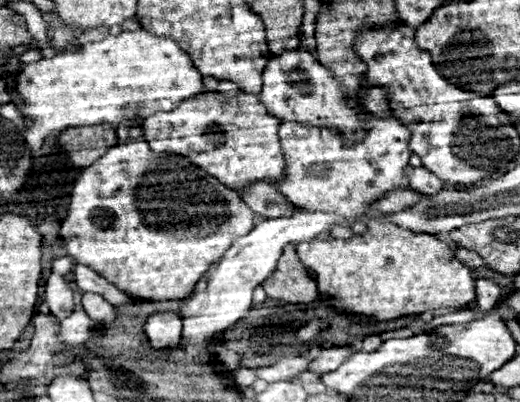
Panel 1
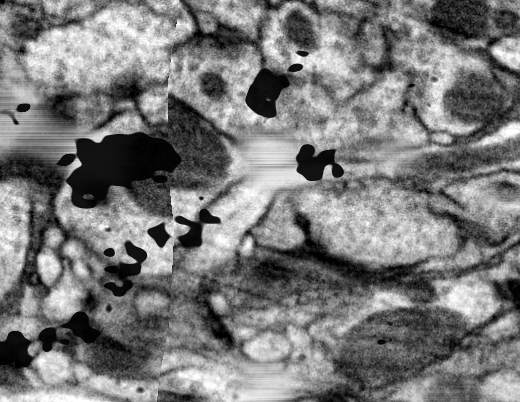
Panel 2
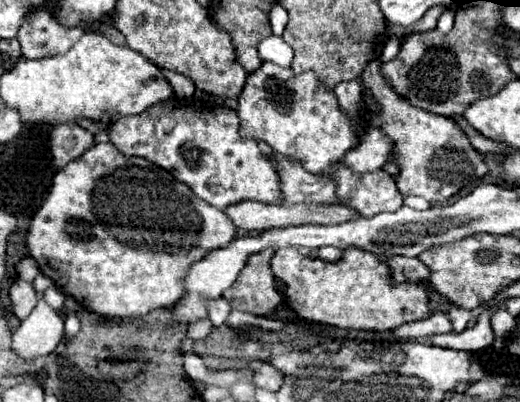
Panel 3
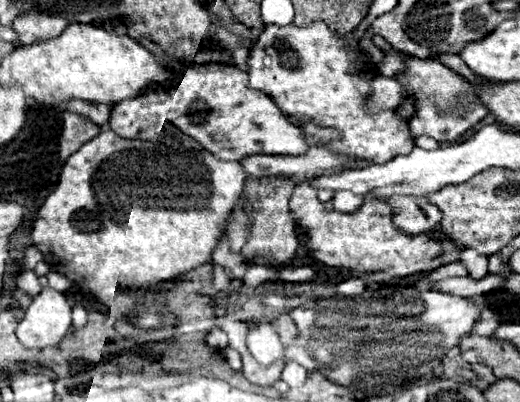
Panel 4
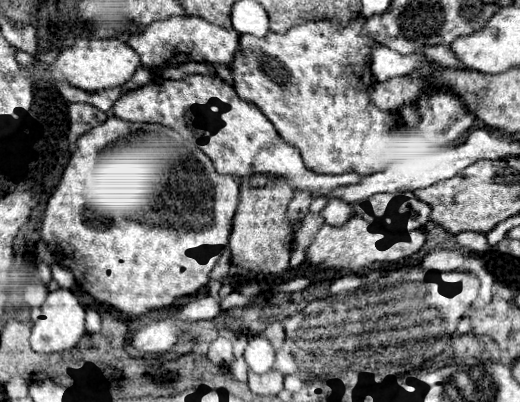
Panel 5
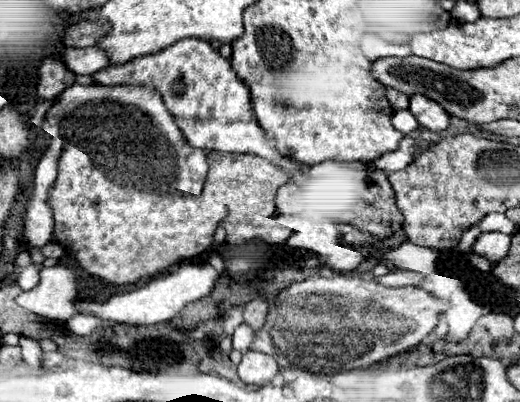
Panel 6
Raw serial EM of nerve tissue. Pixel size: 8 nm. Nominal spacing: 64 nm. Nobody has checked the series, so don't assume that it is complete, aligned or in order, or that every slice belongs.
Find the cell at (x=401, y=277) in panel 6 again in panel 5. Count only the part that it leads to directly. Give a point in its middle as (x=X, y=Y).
(x=445, y=260)

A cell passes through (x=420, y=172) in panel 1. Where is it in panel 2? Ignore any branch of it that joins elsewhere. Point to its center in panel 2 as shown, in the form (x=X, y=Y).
(x=406, y=133)

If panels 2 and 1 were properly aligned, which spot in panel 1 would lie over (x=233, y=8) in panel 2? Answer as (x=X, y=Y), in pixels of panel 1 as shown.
(x=236, y=61)

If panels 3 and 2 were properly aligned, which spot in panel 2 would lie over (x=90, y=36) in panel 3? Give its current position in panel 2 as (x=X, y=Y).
(x=114, y=3)

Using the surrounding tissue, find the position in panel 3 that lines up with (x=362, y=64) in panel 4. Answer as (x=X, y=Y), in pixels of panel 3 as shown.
(x=361, y=114)

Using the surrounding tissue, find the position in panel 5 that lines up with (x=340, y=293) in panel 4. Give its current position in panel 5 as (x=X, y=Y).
(x=333, y=296)

